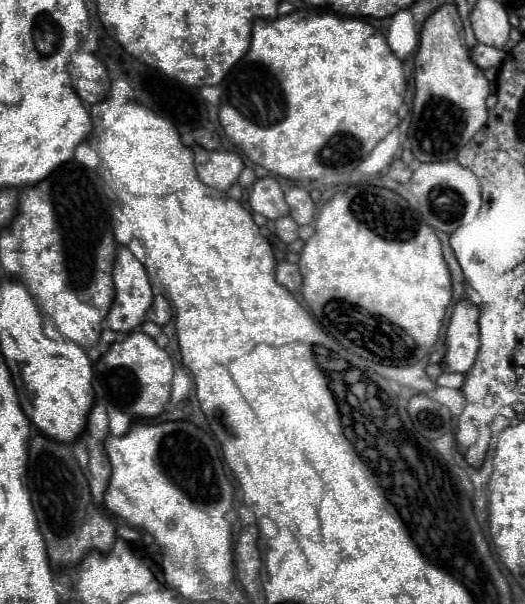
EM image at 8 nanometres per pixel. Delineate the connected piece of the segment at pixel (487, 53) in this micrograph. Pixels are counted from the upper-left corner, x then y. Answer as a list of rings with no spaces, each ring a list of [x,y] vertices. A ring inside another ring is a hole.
[[[475,44],[469,52],[469,58],[471,62],[481,68],[481,70],[487,70],[487,68],[493,68],[493,66],[499,66],[505,58],[505,52],[499,50],[499,48],[493,48],[493,46],[485,46],[485,44]]]

